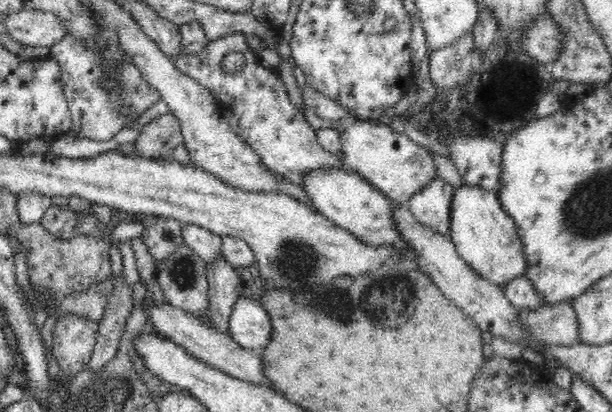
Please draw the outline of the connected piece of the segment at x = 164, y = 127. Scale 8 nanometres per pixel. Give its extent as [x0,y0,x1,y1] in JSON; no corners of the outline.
[134,112,182,159]

